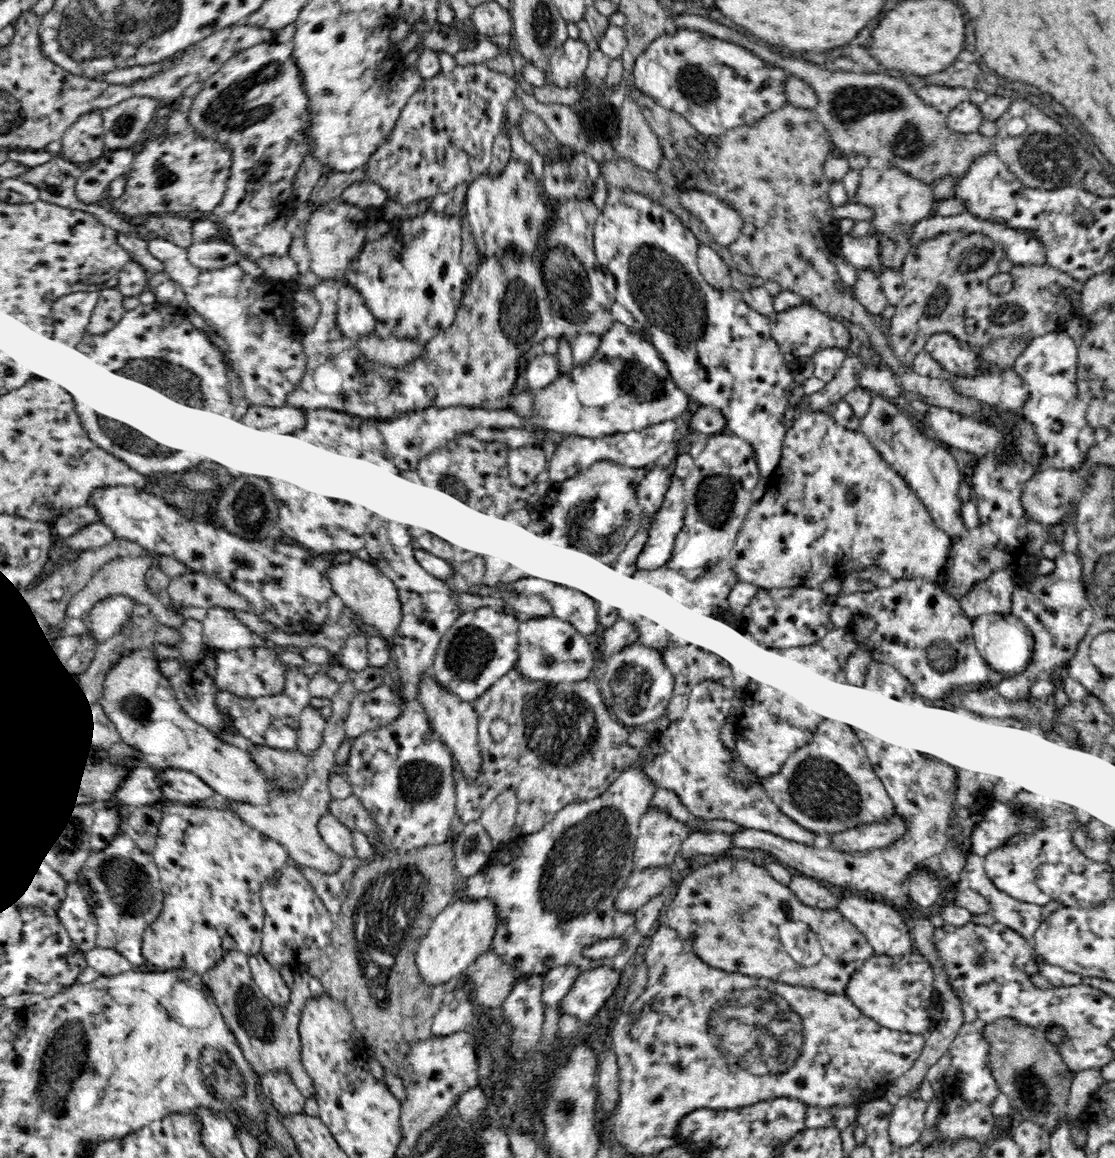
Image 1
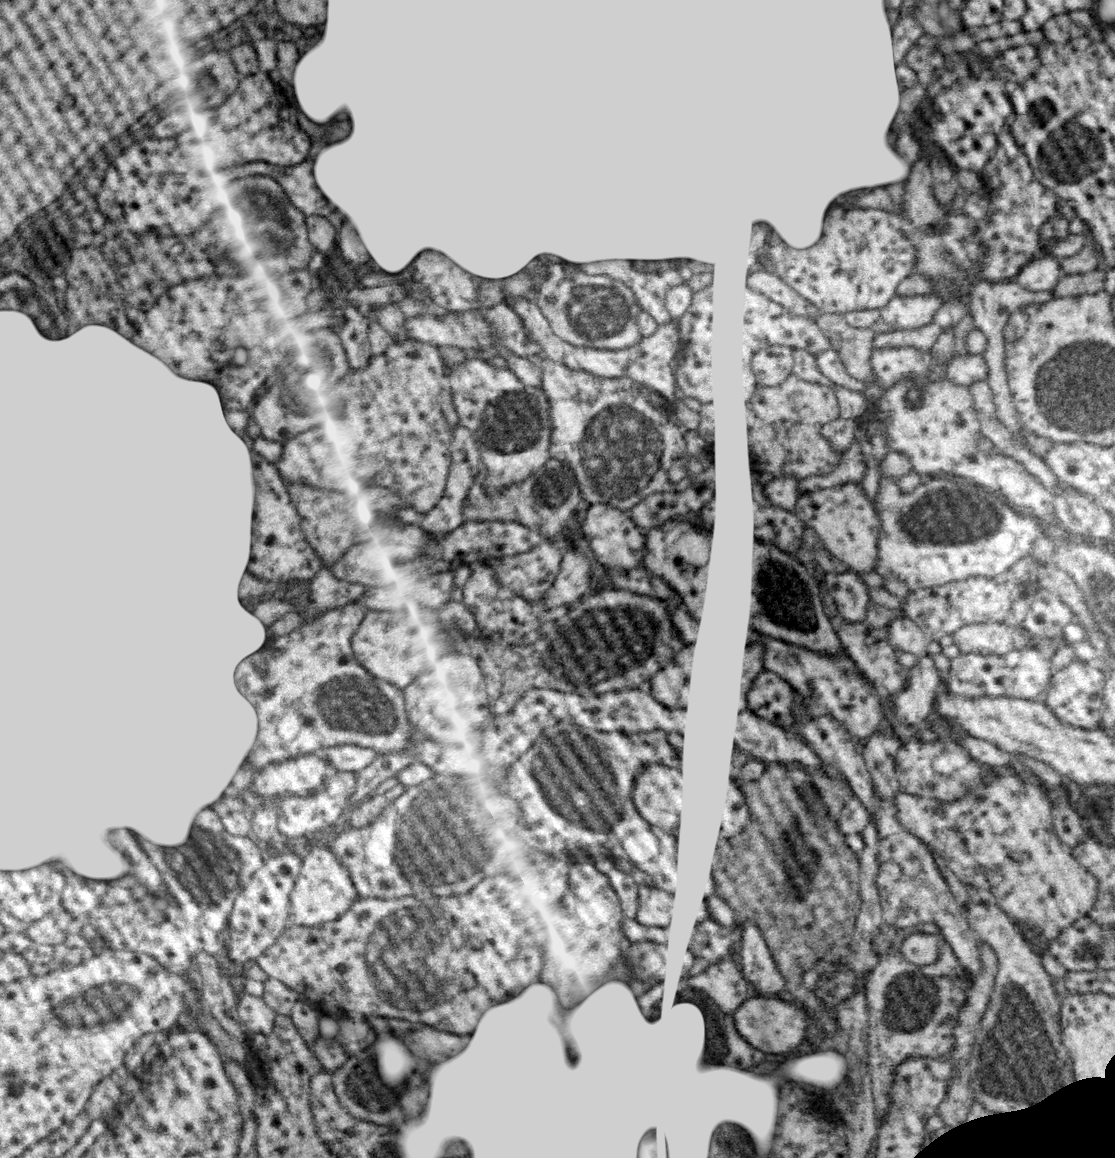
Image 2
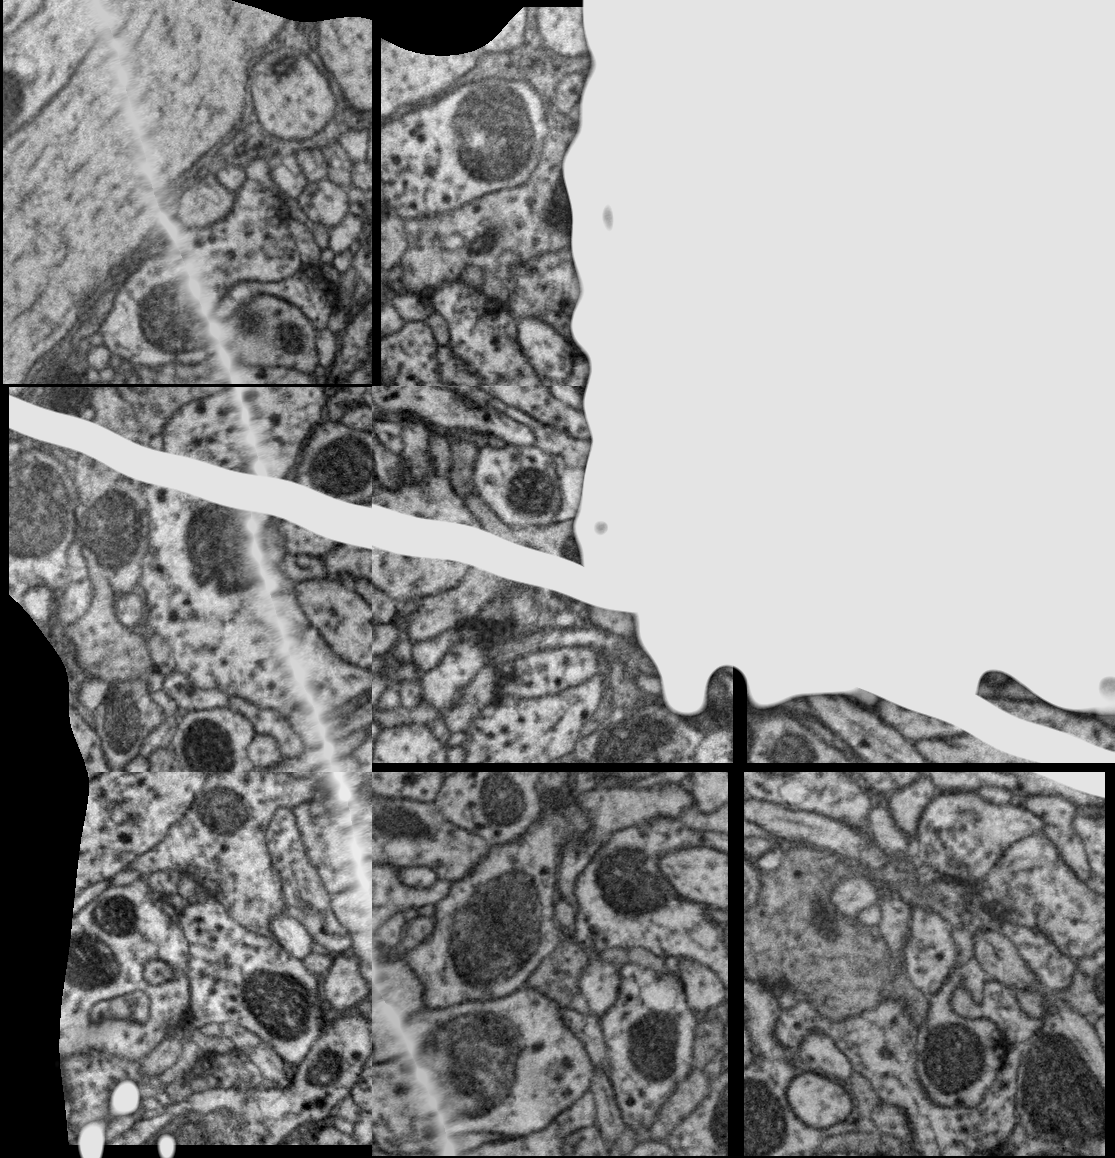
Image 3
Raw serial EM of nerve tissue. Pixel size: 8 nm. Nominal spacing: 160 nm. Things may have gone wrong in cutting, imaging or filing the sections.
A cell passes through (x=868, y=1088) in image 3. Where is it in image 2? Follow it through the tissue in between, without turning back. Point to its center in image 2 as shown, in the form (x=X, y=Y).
(x=789, y=871)

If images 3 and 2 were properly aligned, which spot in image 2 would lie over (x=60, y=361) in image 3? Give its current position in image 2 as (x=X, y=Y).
(x=55, y=229)

